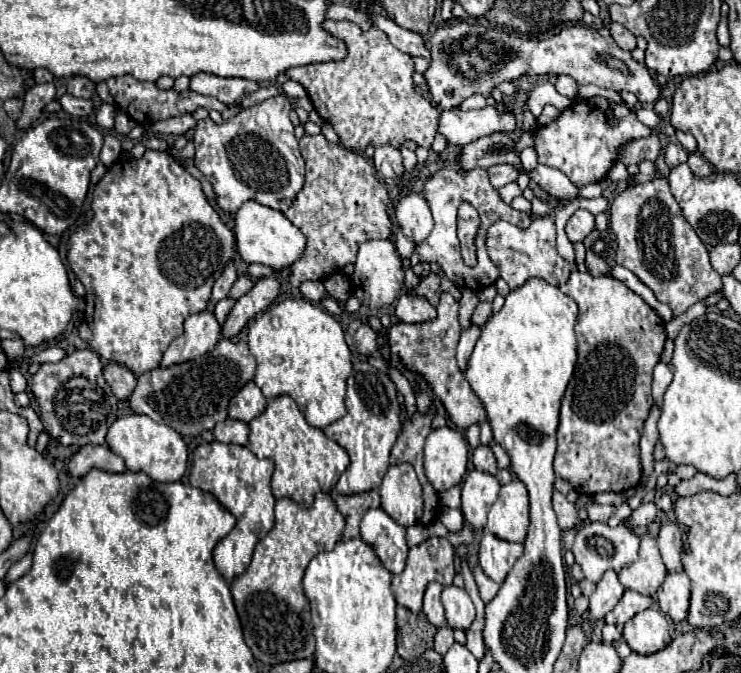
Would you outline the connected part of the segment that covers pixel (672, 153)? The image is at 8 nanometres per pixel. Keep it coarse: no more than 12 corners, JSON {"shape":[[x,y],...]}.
{"shape":[[667,145],[665,163],[677,167],[687,161],[687,151]]}

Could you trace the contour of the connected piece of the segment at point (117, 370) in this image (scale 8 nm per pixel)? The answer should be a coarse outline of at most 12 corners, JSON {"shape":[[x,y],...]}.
{"shape":[[119,363],[105,365],[103,375],[119,401],[127,401],[137,377]]}

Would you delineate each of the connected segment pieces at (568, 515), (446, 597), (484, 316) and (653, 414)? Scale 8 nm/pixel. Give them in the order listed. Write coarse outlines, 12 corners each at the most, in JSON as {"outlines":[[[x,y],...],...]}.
{"outlines":[[[559,491],[553,493],[553,509],[559,527],[571,529],[579,523],[577,509]],[[447,585],[441,593],[447,625],[467,631],[475,607],[465,589]],[[479,303],[471,315],[475,325],[491,317],[491,303]],[[653,403],[641,437],[641,467],[653,473],[661,407]]]}

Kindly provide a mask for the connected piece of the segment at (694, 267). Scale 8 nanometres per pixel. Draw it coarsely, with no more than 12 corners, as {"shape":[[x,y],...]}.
{"shape":[[635,185],[609,207],[619,265],[675,315],[721,275],[669,191]]}

